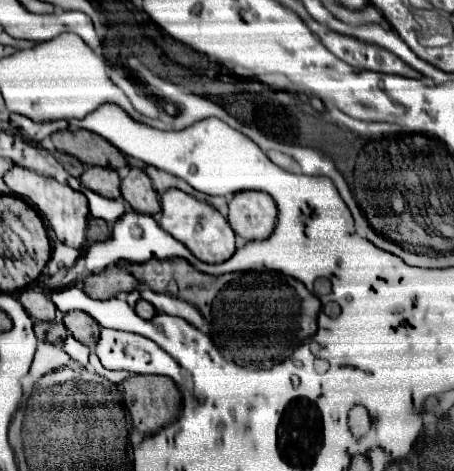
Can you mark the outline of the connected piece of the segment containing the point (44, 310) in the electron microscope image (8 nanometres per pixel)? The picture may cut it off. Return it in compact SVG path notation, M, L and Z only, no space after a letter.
M23 289L19 293L19 301L25 307L25 311L39 321L53 321L55 319L55 311L57 307L53 305L53 301L49 301L49 297L39 291L39 289Z

